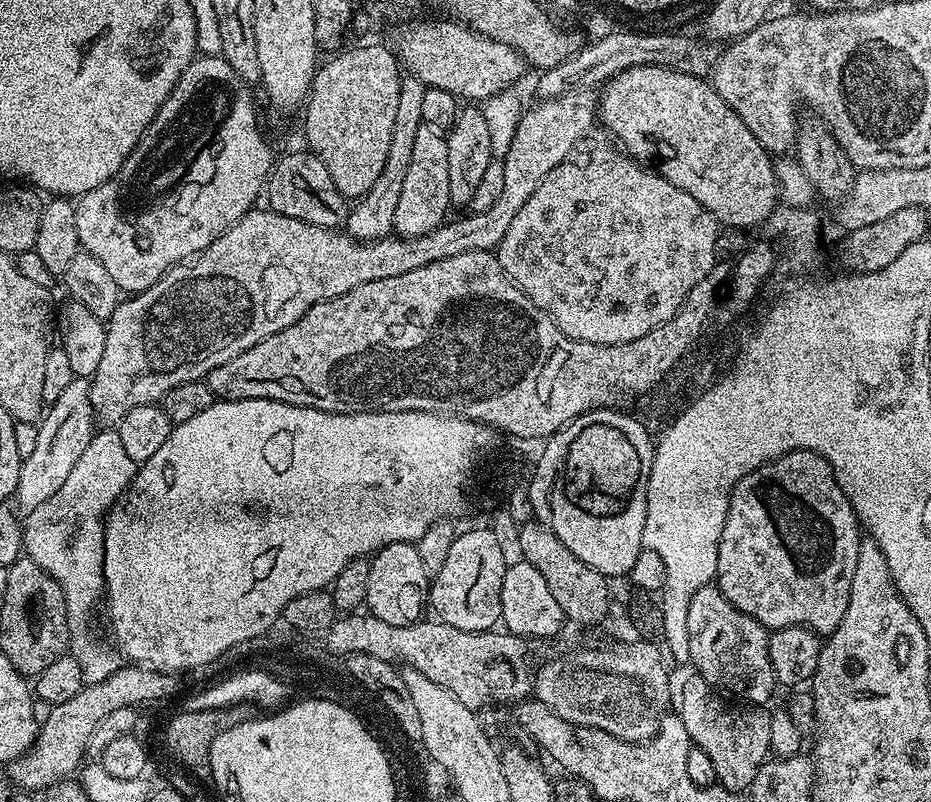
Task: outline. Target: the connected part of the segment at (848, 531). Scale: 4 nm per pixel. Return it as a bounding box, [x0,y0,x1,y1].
[715,450,862,634]

